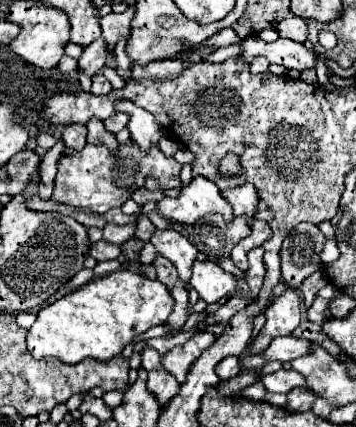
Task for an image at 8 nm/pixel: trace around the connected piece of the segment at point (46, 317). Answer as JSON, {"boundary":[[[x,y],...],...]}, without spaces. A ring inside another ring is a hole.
{"boundary":[[[128,269],[114,271],[44,307],[28,329],[28,351],[38,359],[56,357],[66,365],[76,365],[86,357],[108,361],[120,355],[136,335],[166,323],[172,305],[174,299],[168,287],[158,279]]]}

